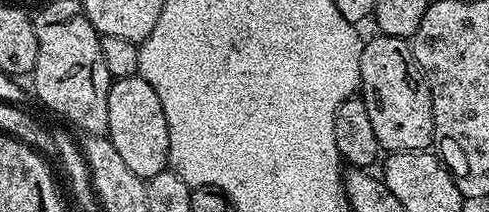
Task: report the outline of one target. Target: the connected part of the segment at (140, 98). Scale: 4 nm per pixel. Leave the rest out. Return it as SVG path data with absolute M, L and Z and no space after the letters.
M139 73L110 82L107 93L107 125L107 138L111 145L115 145L115 150L130 167L131 173L147 180L169 167L171 140L167 129L167 117L163 113L163 105L155 89L151 89L151 85L147 85L147 81Z

